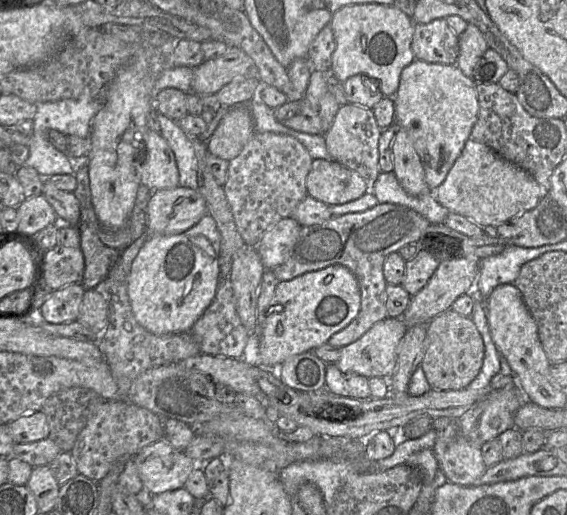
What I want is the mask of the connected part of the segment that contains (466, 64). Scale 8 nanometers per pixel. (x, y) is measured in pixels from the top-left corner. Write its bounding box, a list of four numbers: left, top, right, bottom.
[456,24,489,78]

